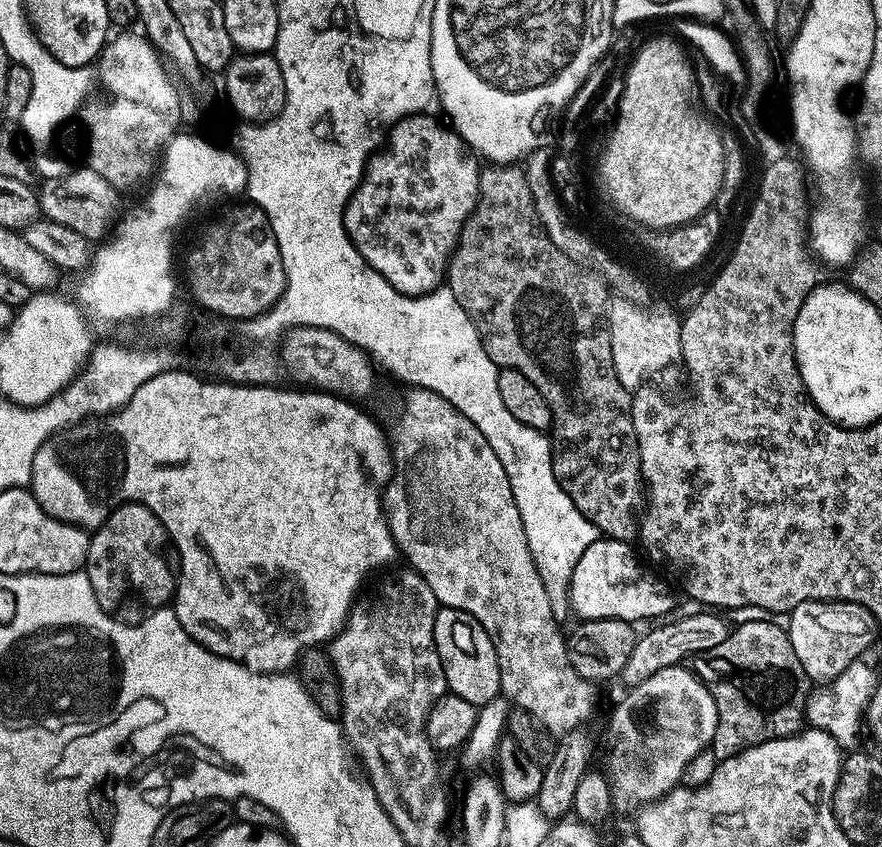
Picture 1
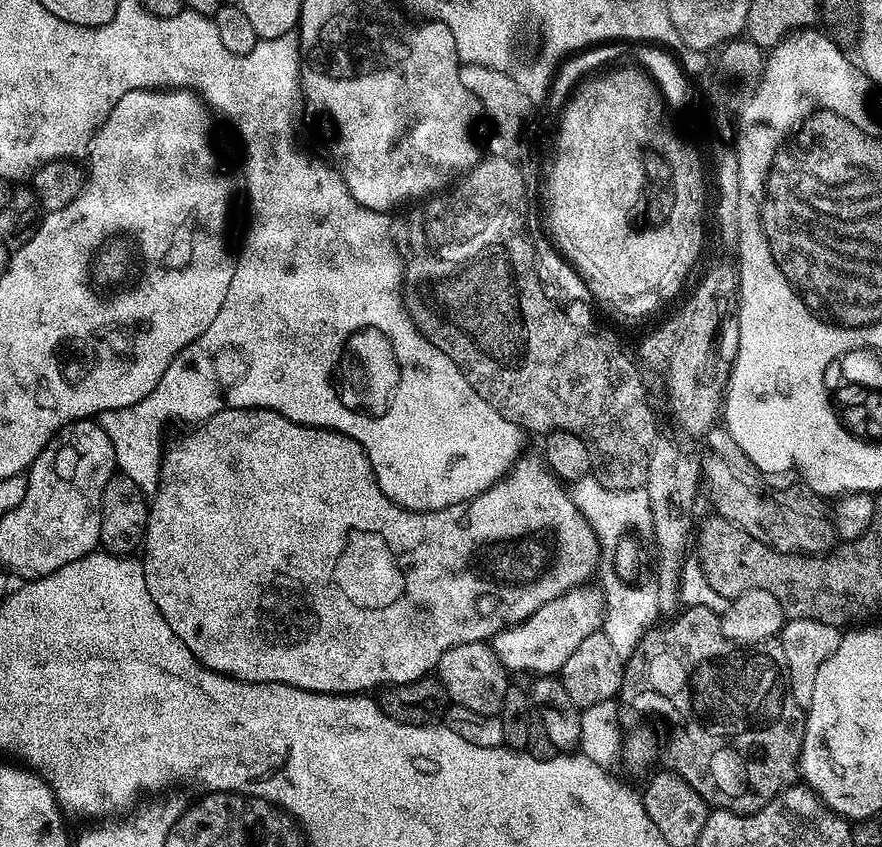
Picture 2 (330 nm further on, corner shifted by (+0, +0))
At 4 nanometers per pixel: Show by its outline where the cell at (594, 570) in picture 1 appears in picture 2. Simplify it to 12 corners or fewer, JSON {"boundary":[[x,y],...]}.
{"boundary":[[581,586],[491,646],[511,673],[555,675],[599,631],[603,593]]}

